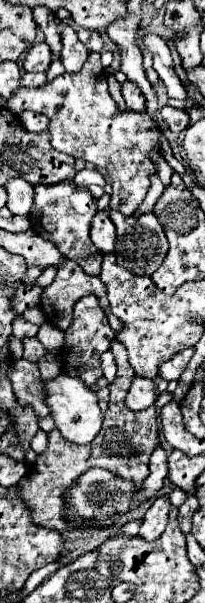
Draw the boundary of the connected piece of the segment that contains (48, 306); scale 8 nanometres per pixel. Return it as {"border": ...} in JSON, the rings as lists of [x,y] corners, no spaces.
{"border":[[[67,259],[65,263],[59,265],[59,271],[57,271],[55,281],[53,281],[49,287],[45,287],[45,291],[41,293],[39,307],[41,307],[41,311],[45,313],[45,317],[47,317],[49,323],[53,323],[53,325],[57,325],[59,329],[65,331],[65,329],[69,327],[71,319],[73,319],[73,317],[71,317],[71,311],[73,311],[75,301],[79,301],[83,295],[89,295],[89,293],[99,297],[99,305],[103,307],[103,311],[105,311],[105,315],[107,315],[107,319],[109,319],[111,329],[113,329],[115,333],[121,331],[121,329],[123,329],[123,321],[111,313],[111,307],[109,307],[109,301],[107,301],[107,293],[105,293],[105,285],[103,285],[103,281],[101,281],[99,277],[91,277],[91,275],[87,275],[77,263],[73,263],[73,261],[69,261],[69,259]]]}

